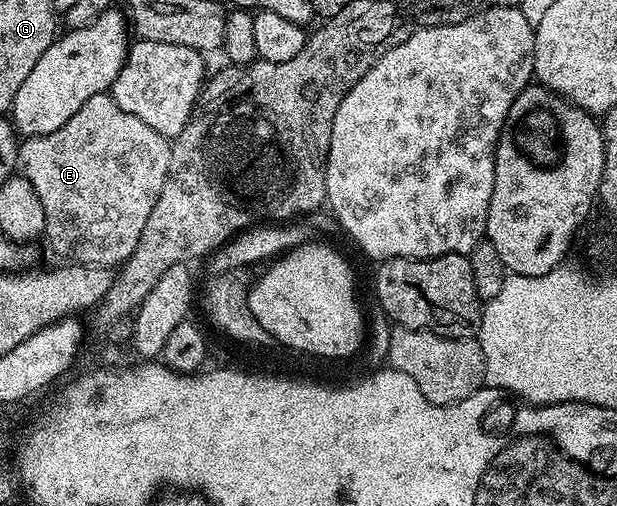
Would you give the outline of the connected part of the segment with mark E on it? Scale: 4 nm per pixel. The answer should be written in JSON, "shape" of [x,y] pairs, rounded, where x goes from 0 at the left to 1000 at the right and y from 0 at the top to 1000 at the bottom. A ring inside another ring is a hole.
{"shape":[[[169,184],[157,192],[144,192],[144,200],[138,200],[138,208],[131,208],[131,215],[125,215],[125,223],[118,223],[118,231],[105,239],[105,247],[99,247],[99,255],[78,267],[53,267],[39,273],[31,287],[28,338],[47,358],[47,366],[53,366],[53,374],[60,374],[60,389],[66,389],[66,413],[73,413],[73,437],[76,439],[73,472],[83,478],[86,494],[96,504],[104,504],[104,514],[117,520],[186,532],[212,506],[216,492],[222,492],[222,476],[229,476],[229,453],[235,453],[235,437],[241,437],[241,421],[248,421],[248,405],[254,405],[254,389],[261,389],[261,374],[274,342],[276,316],[277,283],[274,277],[261,263],[254,263],[254,255],[241,255],[235,239],[216,231],[216,223],[203,223],[203,215],[196,215],[196,208],[183,200],[180,186]]]}

